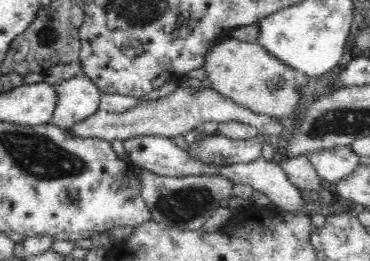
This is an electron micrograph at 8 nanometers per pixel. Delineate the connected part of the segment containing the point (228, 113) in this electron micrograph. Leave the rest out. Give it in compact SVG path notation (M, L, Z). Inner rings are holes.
M177 84L172 88L172 92L167 96L157 97L151 96L151 99L145 102L136 104L136 107L124 111L124 113L108 113L106 110L99 109L92 114L88 119L76 123L70 127L70 132L78 137L91 137L106 140L109 142L114 139L130 139L143 135L161 135L164 137L176 137L177 135L186 135L188 131L199 129L203 123L208 121L217 121L223 124L229 121L238 121L259 129L262 135L266 135L269 139L275 139L282 133L283 126L280 120L254 113L252 110L244 106L234 103L210 88L192 88L184 87Z

